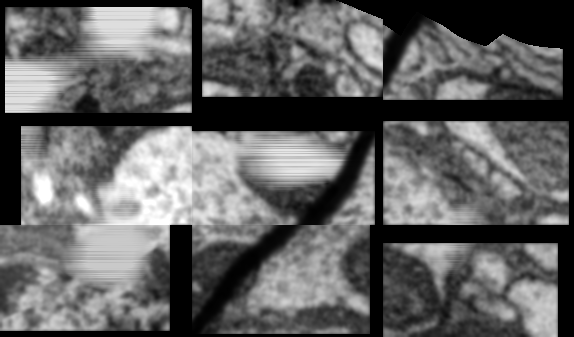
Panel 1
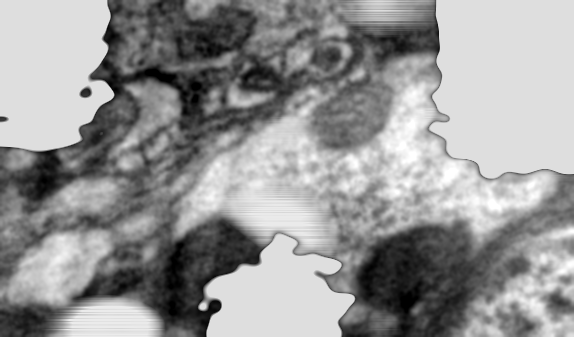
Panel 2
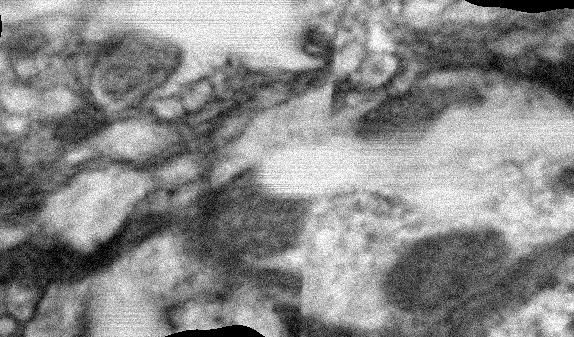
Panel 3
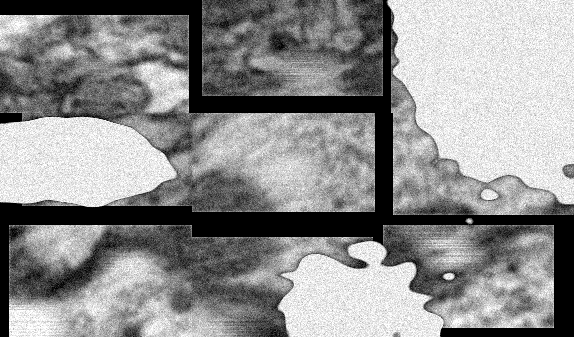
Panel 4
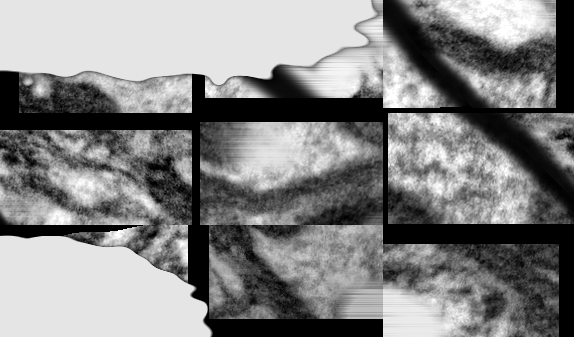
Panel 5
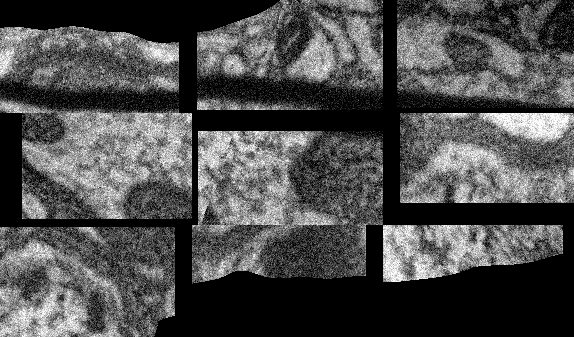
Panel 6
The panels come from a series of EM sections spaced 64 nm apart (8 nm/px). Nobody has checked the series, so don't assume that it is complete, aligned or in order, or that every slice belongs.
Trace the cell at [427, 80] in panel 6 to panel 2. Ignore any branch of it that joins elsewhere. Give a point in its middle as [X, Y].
[151, 151]

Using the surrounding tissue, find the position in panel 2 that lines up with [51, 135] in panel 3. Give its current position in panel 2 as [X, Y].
[18, 193]

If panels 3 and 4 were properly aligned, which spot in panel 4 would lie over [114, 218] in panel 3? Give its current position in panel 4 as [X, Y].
[85, 244]

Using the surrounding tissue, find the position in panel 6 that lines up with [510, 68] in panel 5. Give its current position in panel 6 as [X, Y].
[549, 167]

